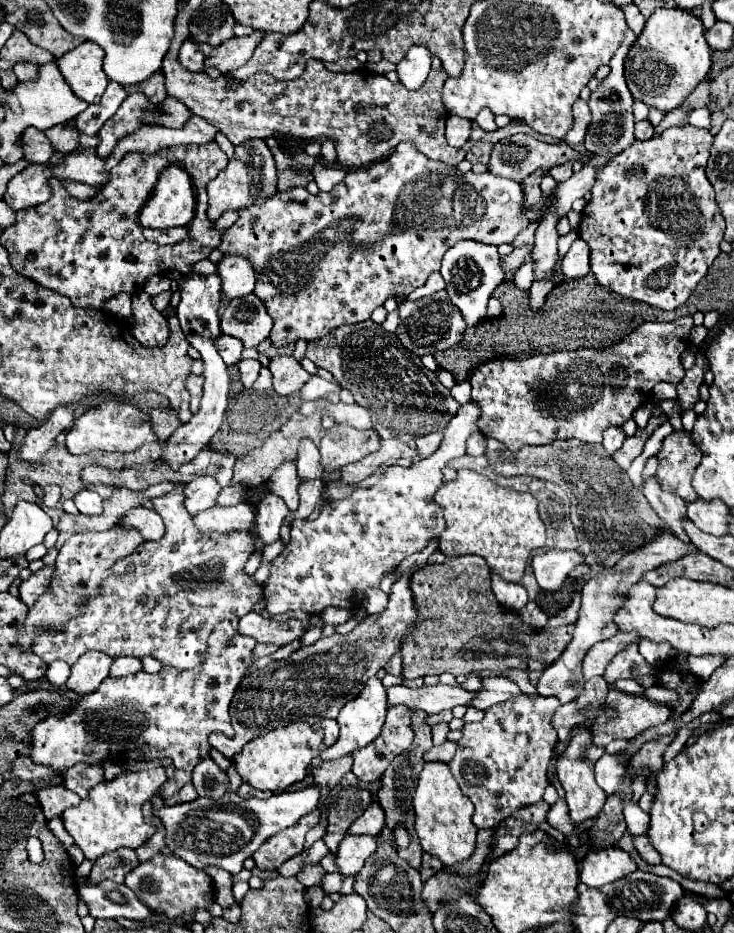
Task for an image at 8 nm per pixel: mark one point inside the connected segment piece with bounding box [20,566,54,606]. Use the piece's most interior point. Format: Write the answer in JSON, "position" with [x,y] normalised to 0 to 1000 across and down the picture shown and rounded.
{"position":[41,632]}

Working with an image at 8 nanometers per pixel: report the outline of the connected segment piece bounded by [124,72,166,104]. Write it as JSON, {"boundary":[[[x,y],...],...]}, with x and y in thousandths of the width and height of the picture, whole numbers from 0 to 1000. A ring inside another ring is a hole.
{"boundary":[[[218,77],[207,79],[207,84],[202,84],[202,88],[191,88],[191,90],[183,90],[183,92],[169,92],[169,96],[174,101],[180,99],[193,99],[196,103],[202,103],[202,107],[207,111],[215,111],[218,107],[226,105],[226,92],[223,92],[223,81]]]}

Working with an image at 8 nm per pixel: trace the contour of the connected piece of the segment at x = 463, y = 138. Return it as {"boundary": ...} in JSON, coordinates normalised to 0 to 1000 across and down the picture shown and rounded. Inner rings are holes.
{"boundary":[[[610,124],[610,131],[608,131],[608,150],[613,156],[619,159],[627,159],[638,152],[640,148],[640,139],[643,139],[643,129],[638,126],[629,126],[629,124]]]}

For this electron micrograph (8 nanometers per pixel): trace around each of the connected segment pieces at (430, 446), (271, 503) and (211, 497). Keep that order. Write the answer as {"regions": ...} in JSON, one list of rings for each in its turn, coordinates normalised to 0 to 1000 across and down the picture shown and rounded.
{"regions":[[[[605,459],[597,461],[597,463],[589,463],[589,465],[580,465],[580,467],[569,467],[567,469],[567,478],[572,482],[572,489],[586,489],[597,482],[599,474],[605,469]]],[[[362,532],[351,540],[349,557],[346,557],[346,579],[349,583],[371,583],[379,579],[384,557],[392,553],[392,542],[381,532]]],[[[264,512],[259,519],[253,519],[251,523],[251,544],[256,547],[259,553],[294,542],[294,532],[300,527],[300,521],[294,521],[294,517],[289,517],[289,512]]]]}

